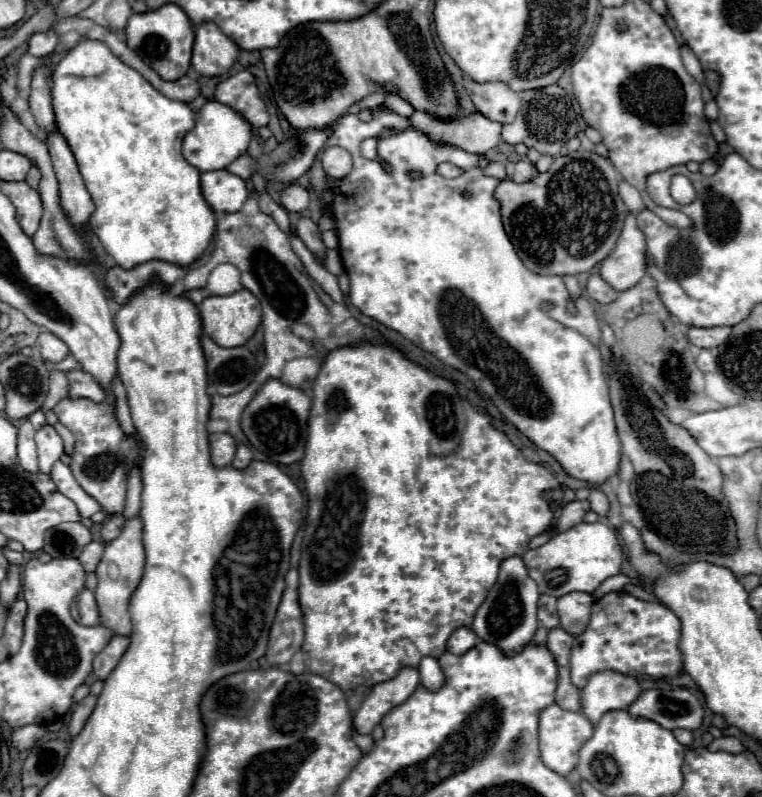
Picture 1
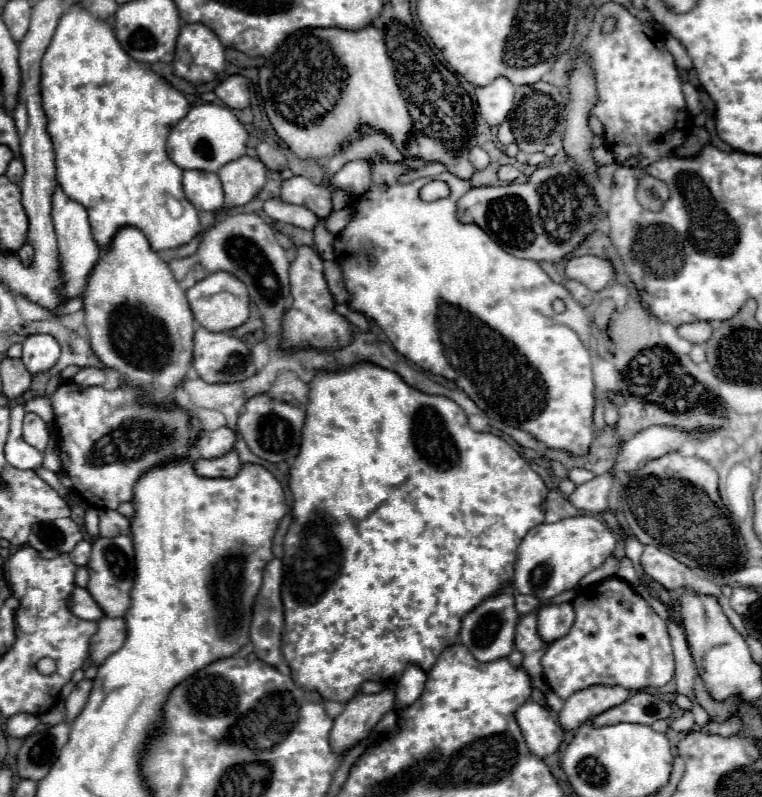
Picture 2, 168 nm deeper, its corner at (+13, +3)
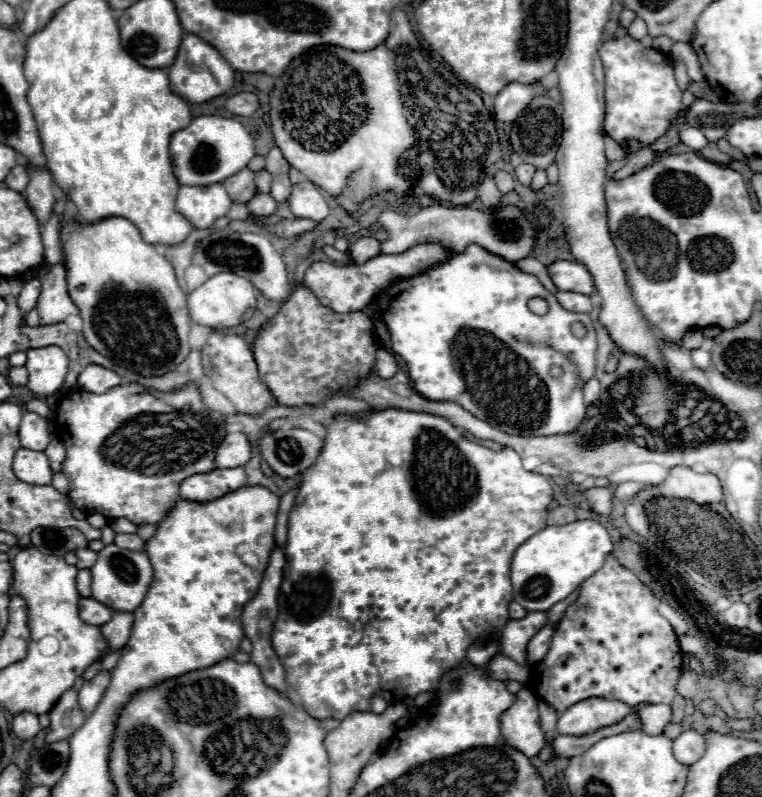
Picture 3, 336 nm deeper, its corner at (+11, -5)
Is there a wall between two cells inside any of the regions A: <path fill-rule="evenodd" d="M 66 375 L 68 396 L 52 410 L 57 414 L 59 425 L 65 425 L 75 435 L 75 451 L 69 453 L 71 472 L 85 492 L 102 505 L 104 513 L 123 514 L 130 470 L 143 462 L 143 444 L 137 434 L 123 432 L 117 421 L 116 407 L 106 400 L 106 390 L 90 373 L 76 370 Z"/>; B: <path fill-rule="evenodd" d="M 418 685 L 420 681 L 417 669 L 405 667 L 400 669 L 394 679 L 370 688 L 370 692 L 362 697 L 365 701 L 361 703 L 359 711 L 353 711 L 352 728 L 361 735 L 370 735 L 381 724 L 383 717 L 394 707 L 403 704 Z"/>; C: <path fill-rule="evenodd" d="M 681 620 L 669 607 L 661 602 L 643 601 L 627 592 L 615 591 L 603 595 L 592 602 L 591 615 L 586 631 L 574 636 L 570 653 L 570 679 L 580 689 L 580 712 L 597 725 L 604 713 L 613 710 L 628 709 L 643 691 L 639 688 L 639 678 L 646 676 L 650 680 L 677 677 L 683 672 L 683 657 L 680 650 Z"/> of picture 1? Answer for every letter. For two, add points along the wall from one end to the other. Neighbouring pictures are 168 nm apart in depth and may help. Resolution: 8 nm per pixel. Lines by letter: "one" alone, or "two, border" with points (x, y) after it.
A: two, border (68, 397), (86, 397), (94, 401), (105, 401)
B: one
C: two, border (638, 678), (613, 670), (602, 670), (593, 673), (580, 690)

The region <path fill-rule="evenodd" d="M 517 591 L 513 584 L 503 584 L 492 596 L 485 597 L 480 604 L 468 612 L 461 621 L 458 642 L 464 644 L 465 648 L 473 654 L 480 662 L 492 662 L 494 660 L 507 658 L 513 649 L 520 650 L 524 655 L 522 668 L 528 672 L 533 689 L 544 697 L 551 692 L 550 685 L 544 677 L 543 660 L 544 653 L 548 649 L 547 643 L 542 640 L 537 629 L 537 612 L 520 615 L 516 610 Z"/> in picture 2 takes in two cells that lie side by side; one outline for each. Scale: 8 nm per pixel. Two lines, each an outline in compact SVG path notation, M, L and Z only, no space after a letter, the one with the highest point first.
M503 584L492 596L485 597L480 604L468 612L461 621L458 642L480 662L492 662L507 658L515 649L516 627L521 615L516 610L517 591L513 584Z
M537 612L521 615L519 627L516 627L515 649L524 655L521 666L528 672L533 689L536 692L540 690L542 697L548 695L551 689L544 677L541 664L548 645L538 633Z

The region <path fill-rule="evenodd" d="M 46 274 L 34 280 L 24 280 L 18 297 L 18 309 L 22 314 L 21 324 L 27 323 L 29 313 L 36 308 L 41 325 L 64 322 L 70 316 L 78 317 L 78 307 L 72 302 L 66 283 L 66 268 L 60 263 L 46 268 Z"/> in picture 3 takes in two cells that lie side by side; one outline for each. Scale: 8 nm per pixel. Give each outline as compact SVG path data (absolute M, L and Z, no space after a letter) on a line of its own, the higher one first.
M60 263L46 268L46 274L40 275L41 294L35 306L41 325L64 322L70 316L78 317L78 307L72 302L66 283L66 268Z
M36 276L34 280L24 280L22 290L18 297L18 309L22 314L21 324L24 325L27 323L27 317L29 317L29 313L35 308L37 305L37 300L41 294L41 279Z

